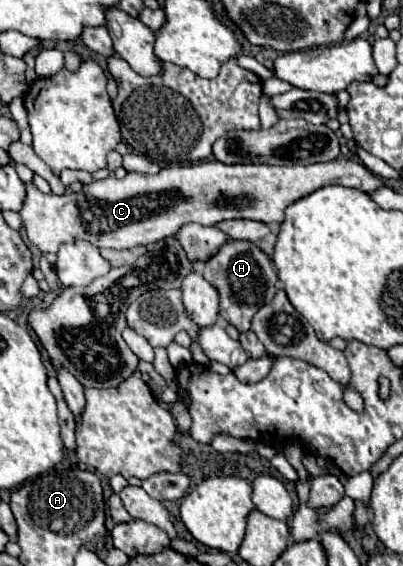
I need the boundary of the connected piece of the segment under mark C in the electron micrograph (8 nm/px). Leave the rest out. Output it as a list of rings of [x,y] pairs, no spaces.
[[[338,158],[322,164],[222,164],[216,160],[204,160],[204,162],[194,162],[194,164],[170,164],[162,168],[158,174],[138,174],[138,172],[128,172],[124,180],[118,180],[114,176],[108,176],[106,180],[94,180],[92,184],[84,186],[80,192],[68,194],[68,196],[54,196],[54,194],[42,194],[34,182],[32,182],[32,170],[26,168],[24,164],[16,166],[16,172],[20,180],[26,184],[28,196],[26,204],[20,212],[24,220],[24,228],[28,234],[28,240],[42,252],[58,252],[58,246],[64,242],[76,242],[76,240],[86,240],[96,248],[114,248],[114,250],[124,250],[124,248],[134,248],[138,244],[152,244],[158,240],[164,240],[168,236],[174,236],[184,224],[196,222],[202,226],[212,226],[222,220],[232,220],[232,218],[246,218],[246,220],[258,220],[266,224],[280,224],[284,220],[284,210],[288,204],[296,202],[302,196],[312,194],[318,188],[330,186],[330,184],[340,184],[348,188],[358,188],[366,194],[374,192],[376,188],[386,186],[386,182],[372,174],[364,164],[348,158]]]

